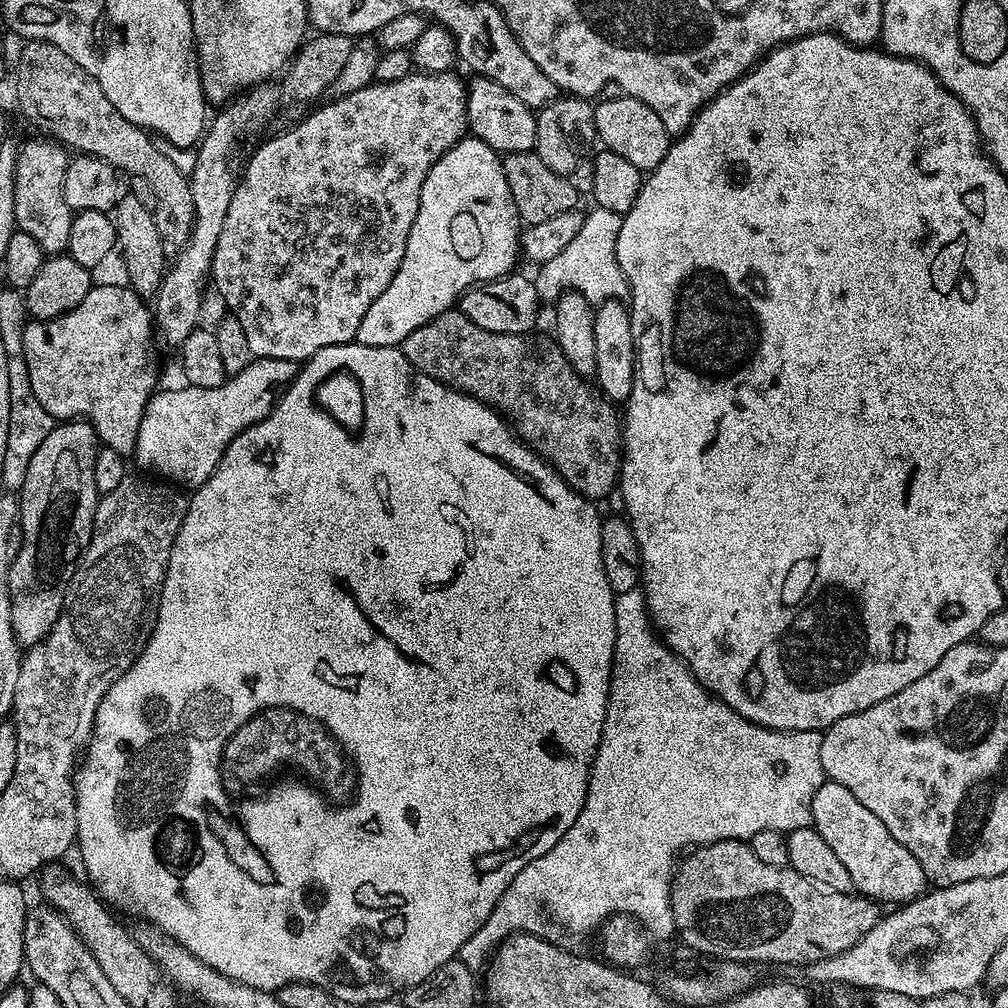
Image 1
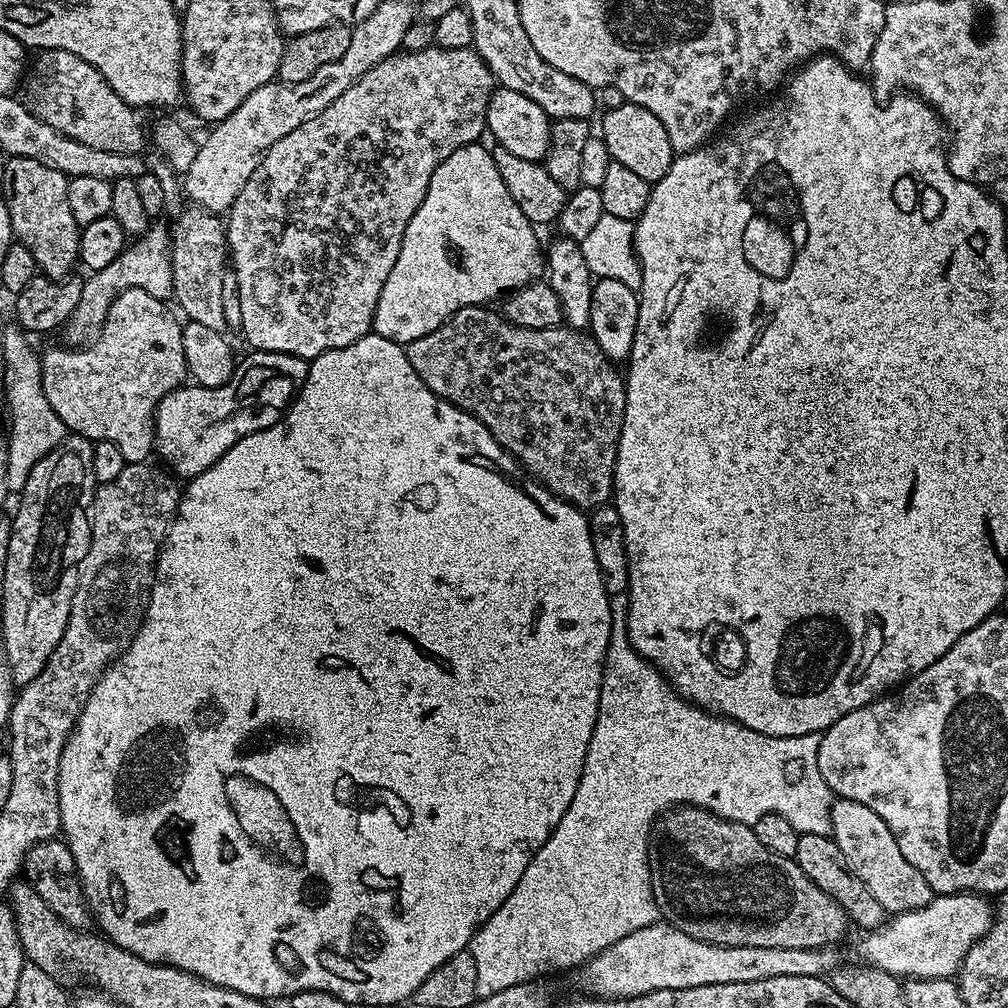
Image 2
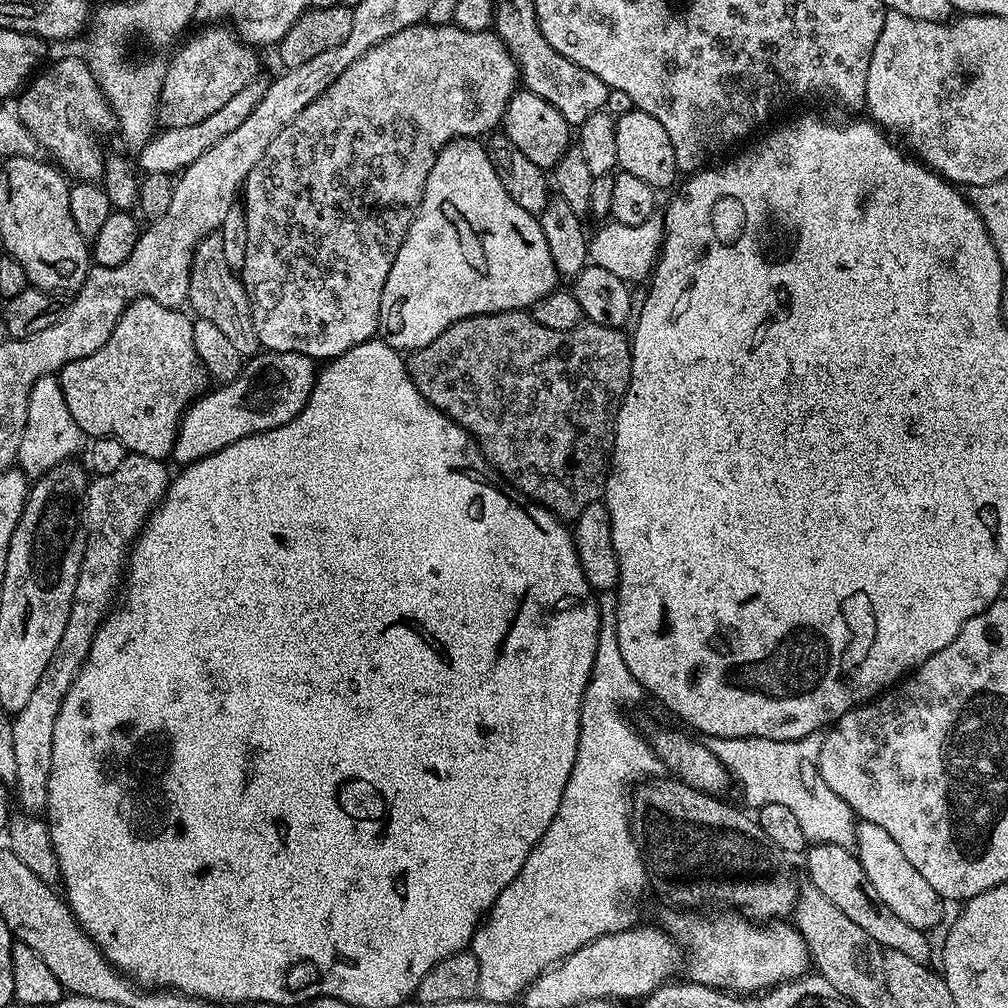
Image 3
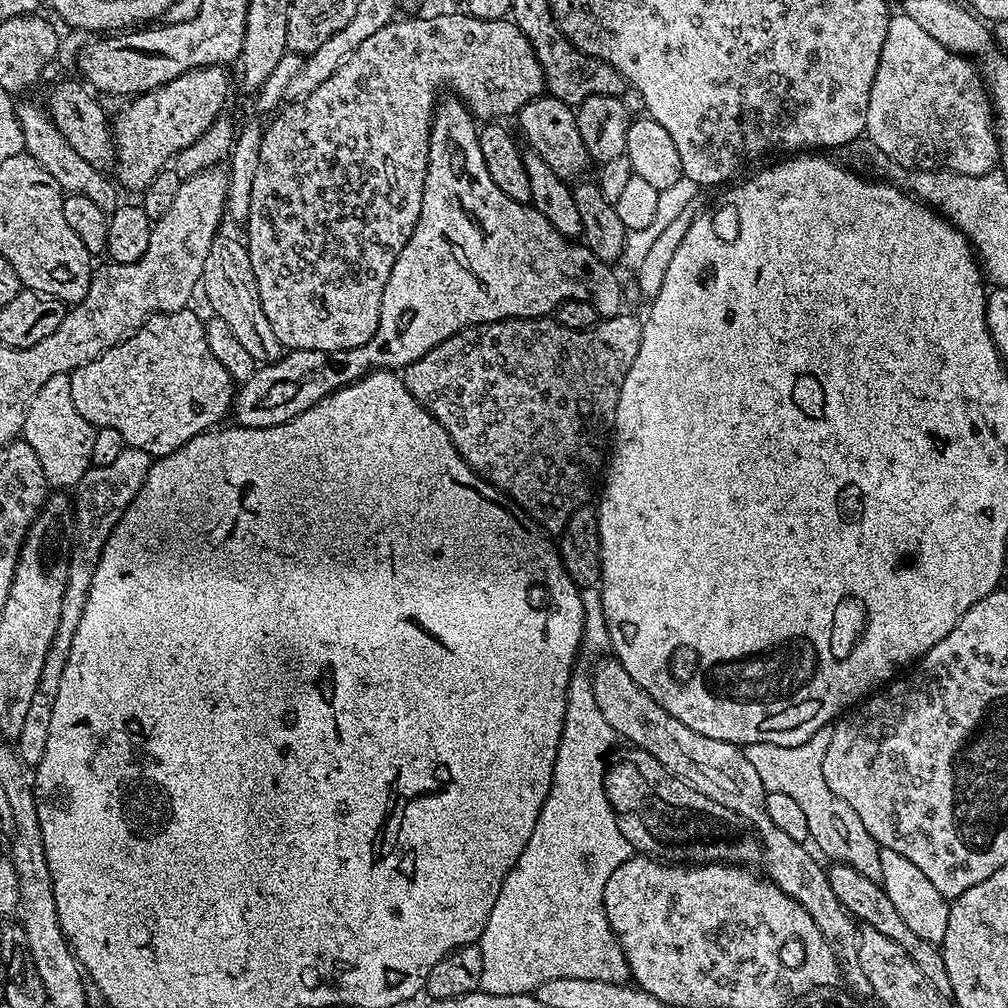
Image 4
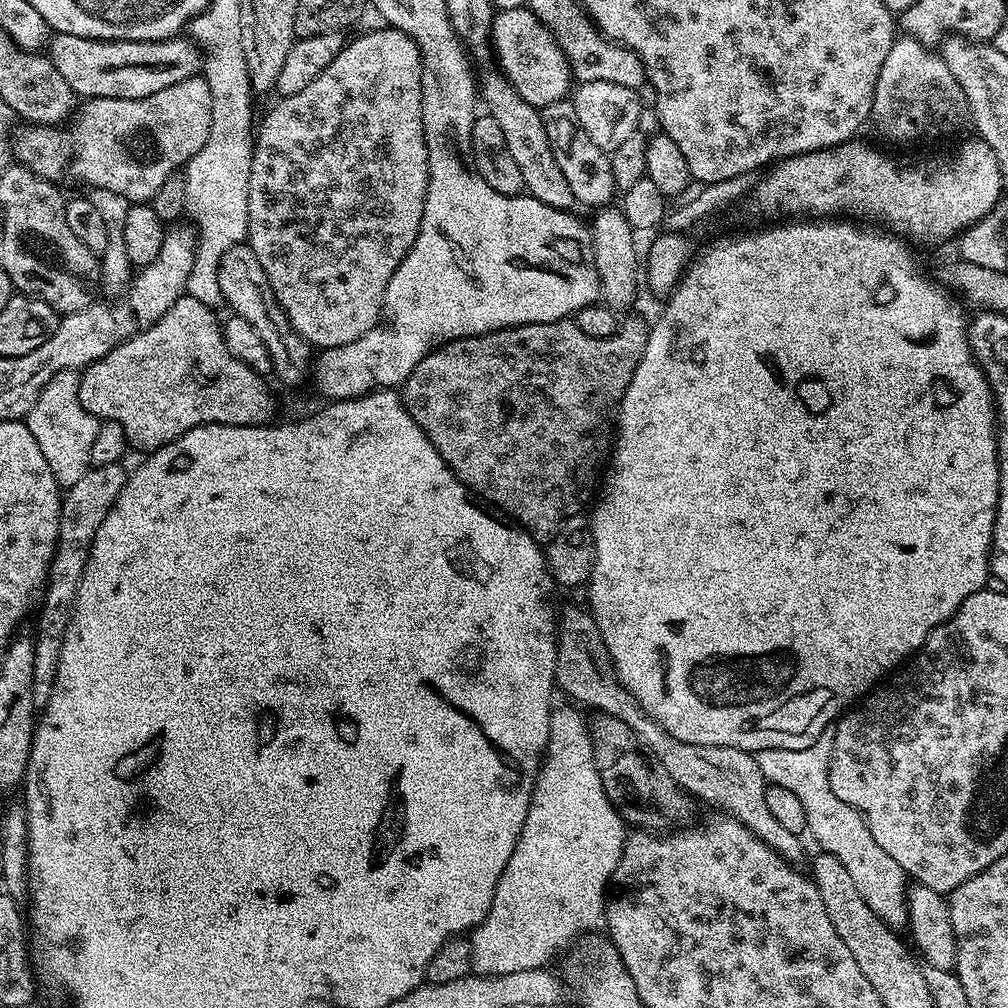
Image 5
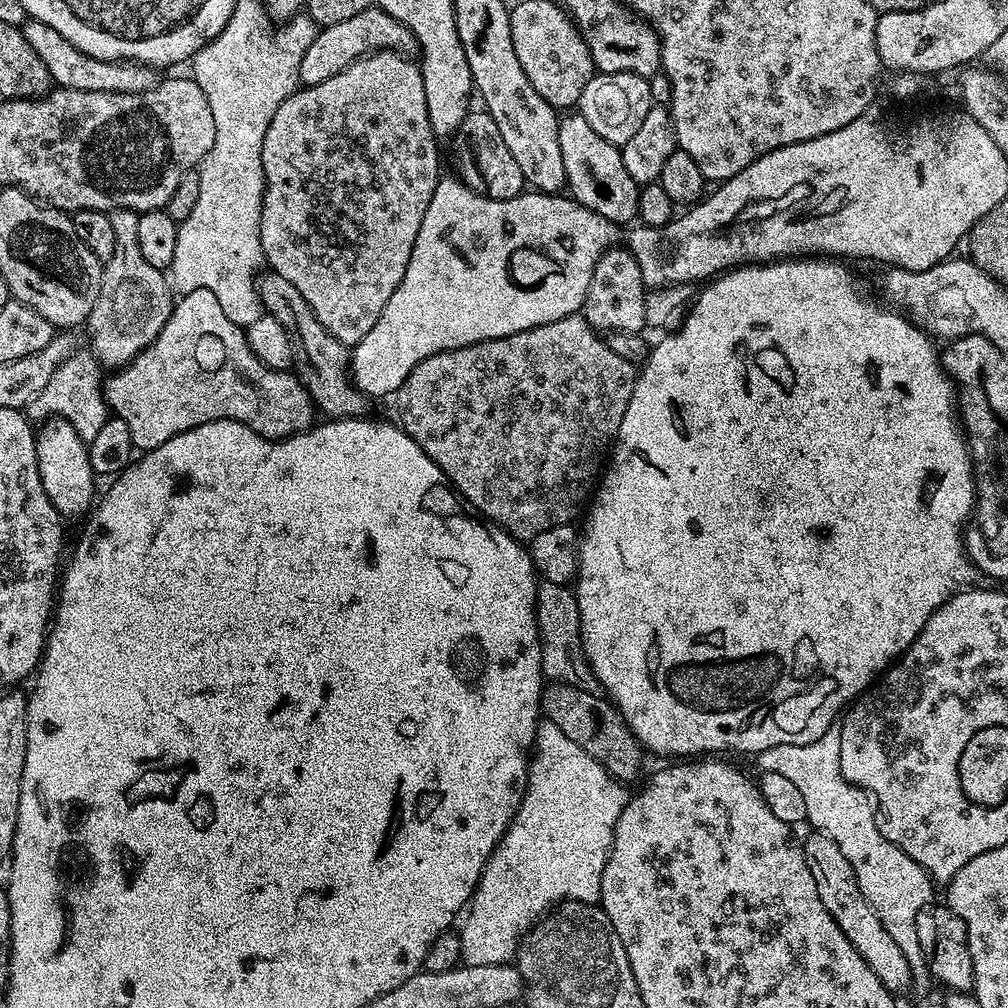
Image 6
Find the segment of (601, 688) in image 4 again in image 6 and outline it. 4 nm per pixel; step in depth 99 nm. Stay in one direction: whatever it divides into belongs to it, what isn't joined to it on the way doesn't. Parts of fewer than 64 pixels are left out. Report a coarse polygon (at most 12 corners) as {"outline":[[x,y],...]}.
{"outline":[[541,579],[536,625],[549,681],[599,693],[575,591]]}

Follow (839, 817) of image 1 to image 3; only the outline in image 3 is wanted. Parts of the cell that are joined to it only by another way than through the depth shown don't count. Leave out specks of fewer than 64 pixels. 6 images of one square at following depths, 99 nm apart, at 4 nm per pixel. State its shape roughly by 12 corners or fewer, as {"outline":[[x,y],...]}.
{"outline":[[857,823],[854,851],[878,898],[929,930],[940,896],[882,826]]}

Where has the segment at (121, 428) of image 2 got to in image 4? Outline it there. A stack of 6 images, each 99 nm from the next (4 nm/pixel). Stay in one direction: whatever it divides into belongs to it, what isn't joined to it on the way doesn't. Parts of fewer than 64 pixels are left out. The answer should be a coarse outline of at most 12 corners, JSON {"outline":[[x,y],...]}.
{"outline":[[191,307],[74,369],[74,410],[159,458],[229,415]]}

